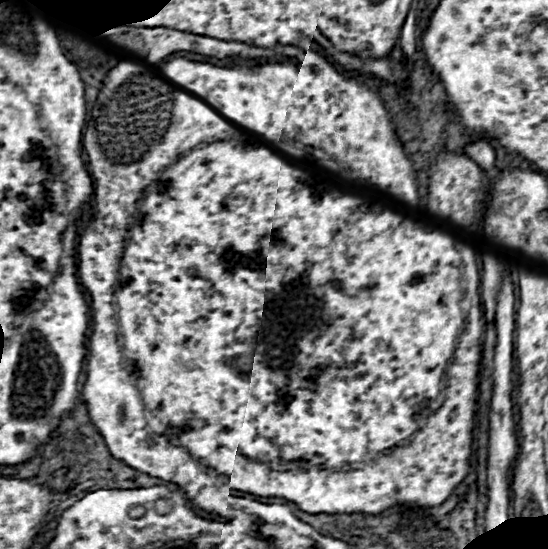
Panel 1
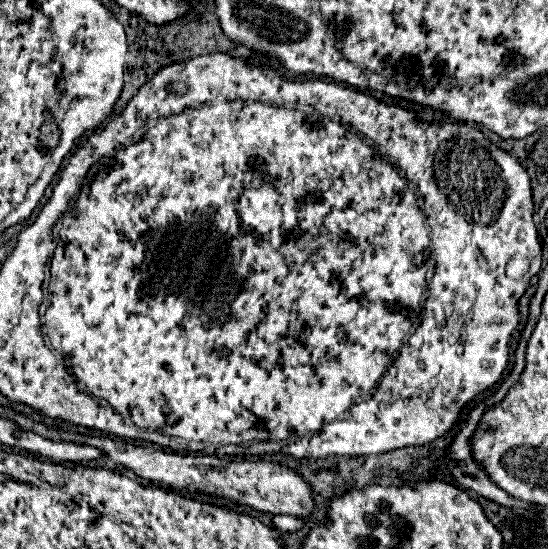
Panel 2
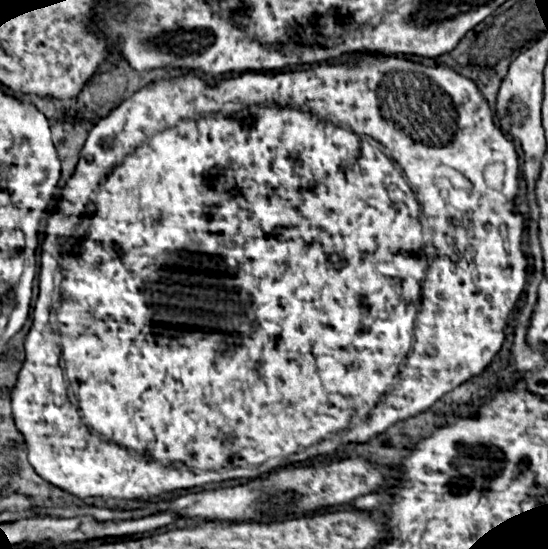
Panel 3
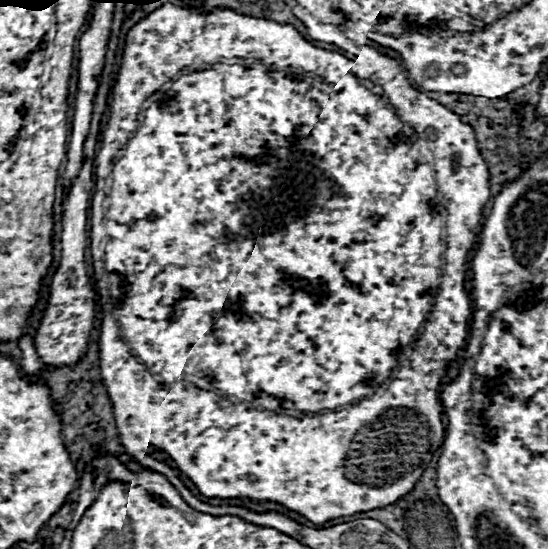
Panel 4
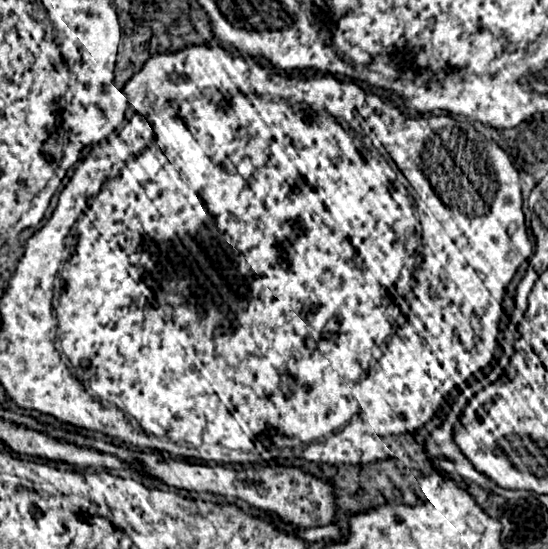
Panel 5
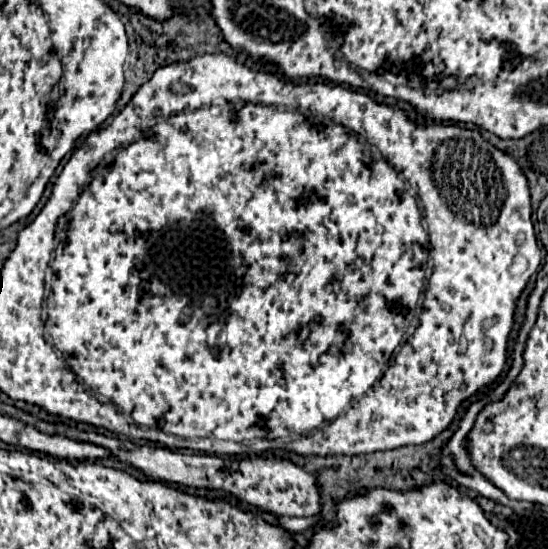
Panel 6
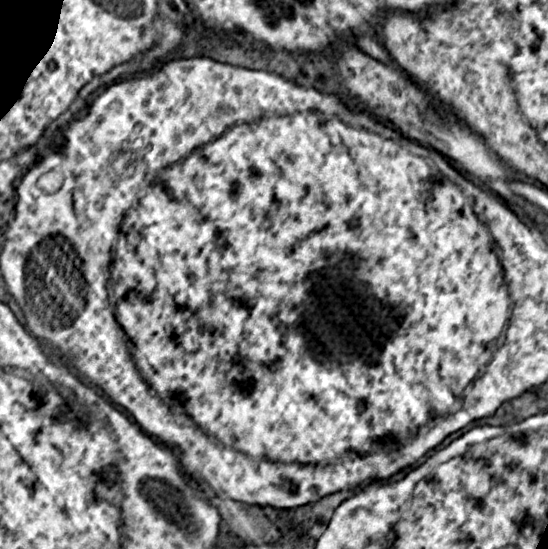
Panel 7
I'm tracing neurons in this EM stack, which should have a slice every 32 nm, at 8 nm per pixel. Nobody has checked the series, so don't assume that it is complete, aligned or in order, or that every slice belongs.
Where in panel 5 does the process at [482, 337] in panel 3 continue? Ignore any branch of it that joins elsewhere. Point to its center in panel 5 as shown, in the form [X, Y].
[250, 361]

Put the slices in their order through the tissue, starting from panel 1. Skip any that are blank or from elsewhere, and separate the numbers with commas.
1, 4, 5, 6, 2, 7, 3

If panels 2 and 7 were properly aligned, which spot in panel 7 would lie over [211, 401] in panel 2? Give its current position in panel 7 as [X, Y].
[383, 185]

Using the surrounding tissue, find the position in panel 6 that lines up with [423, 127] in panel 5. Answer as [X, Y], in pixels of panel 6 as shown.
[431, 138]

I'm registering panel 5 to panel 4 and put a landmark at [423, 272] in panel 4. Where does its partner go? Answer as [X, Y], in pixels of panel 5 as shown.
[287, 120]

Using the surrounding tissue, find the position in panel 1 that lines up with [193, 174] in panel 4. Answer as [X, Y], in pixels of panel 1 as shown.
[382, 337]

